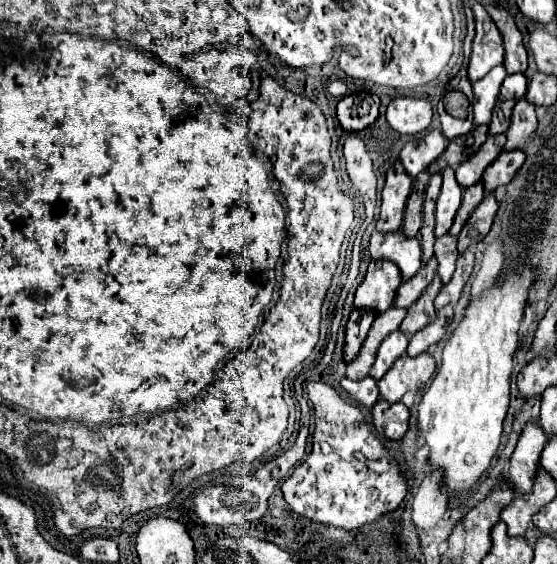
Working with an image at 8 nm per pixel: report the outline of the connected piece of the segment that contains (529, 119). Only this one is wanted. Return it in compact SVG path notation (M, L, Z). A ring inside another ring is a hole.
M519 98L519 102L513 108L511 114L511 126L507 130L507 142L505 150L515 150L523 148L525 140L537 130L537 116L535 116L535 106L527 102L525 98Z

